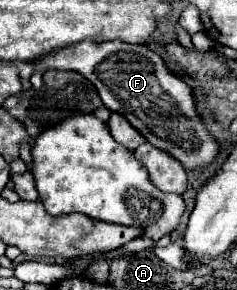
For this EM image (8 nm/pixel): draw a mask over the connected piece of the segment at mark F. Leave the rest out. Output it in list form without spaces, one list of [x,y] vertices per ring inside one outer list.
[[[84,40],[78,46],[58,50],[36,64],[36,70],[76,70],[86,76],[96,88],[110,112],[122,114],[152,146],[168,152],[182,162],[184,168],[202,168],[210,164],[218,152],[216,140],[204,130],[196,108],[192,90],[188,84],[178,80],[164,64],[164,60],[148,50],[144,44],[126,44],[122,40],[110,40],[96,46]]]

